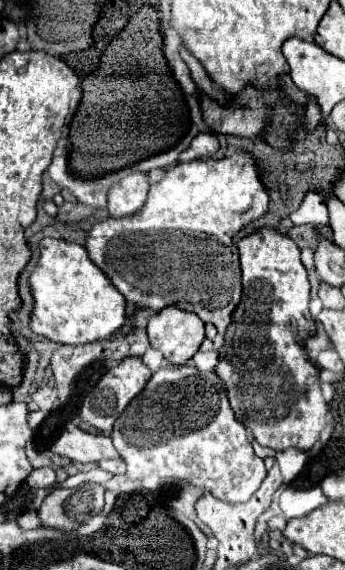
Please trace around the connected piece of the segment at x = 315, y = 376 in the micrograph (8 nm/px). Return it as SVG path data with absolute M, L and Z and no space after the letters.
M261 227L243 237L237 243L237 249L243 271L243 299L233 313L233 325L227 329L229 333L219 349L219 365L215 373L225 381L231 407L243 411L243 419L247 419L247 427L259 445L275 451L285 451L289 447L297 449L295 435L321 435L329 411L319 389L319 369L307 357L305 349L299 347L301 337L307 337L307 333L315 329L315 321L309 313L307 269L299 259L297 243L273 227Z

